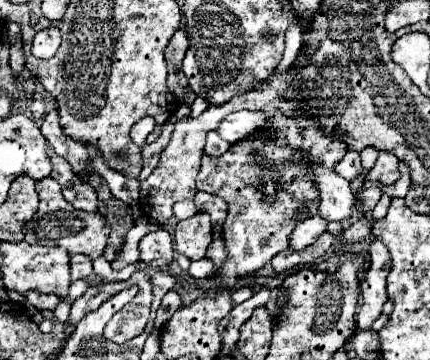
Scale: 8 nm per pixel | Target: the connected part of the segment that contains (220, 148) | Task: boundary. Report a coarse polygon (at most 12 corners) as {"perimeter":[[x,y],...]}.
{"perimeter":[[216,131],[206,135],[204,153],[220,157],[230,143],[220,139]]}

